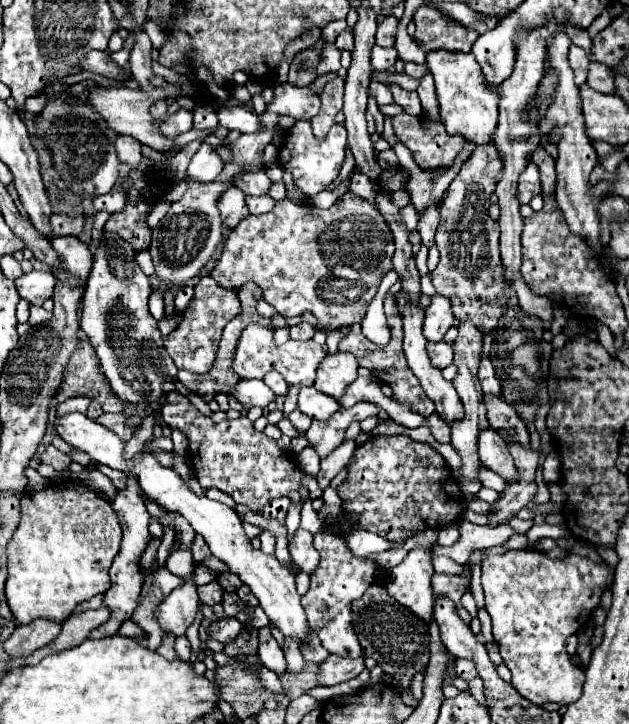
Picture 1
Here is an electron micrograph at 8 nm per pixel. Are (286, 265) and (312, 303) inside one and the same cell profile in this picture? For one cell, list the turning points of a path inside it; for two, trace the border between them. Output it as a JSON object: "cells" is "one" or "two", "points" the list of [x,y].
{"cells":"one","points":[[301,281]]}

